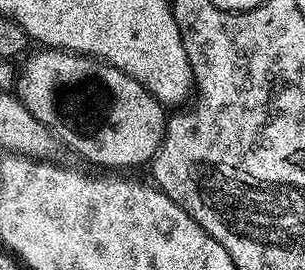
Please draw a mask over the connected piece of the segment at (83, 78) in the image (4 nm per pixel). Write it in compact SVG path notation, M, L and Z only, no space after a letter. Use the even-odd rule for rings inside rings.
M40 49L37 55L30 55L27 56L28 65L20 77L18 96L35 117L41 121L51 121L57 128L60 126L66 134L72 135L68 139L69 143L92 163L102 167L151 164L164 139L165 104L159 103L142 84L134 81L134 77L91 55L77 55L75 51L59 49Z

